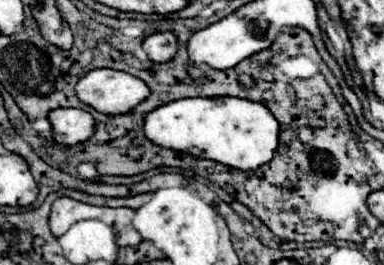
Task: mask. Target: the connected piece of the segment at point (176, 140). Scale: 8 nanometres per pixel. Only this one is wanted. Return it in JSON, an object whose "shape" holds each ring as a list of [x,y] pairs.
{"shape":[[[181,98],[147,114],[145,136],[157,146],[215,160],[237,170],[255,170],[267,164],[279,144],[279,122],[261,102],[243,98]]]}

